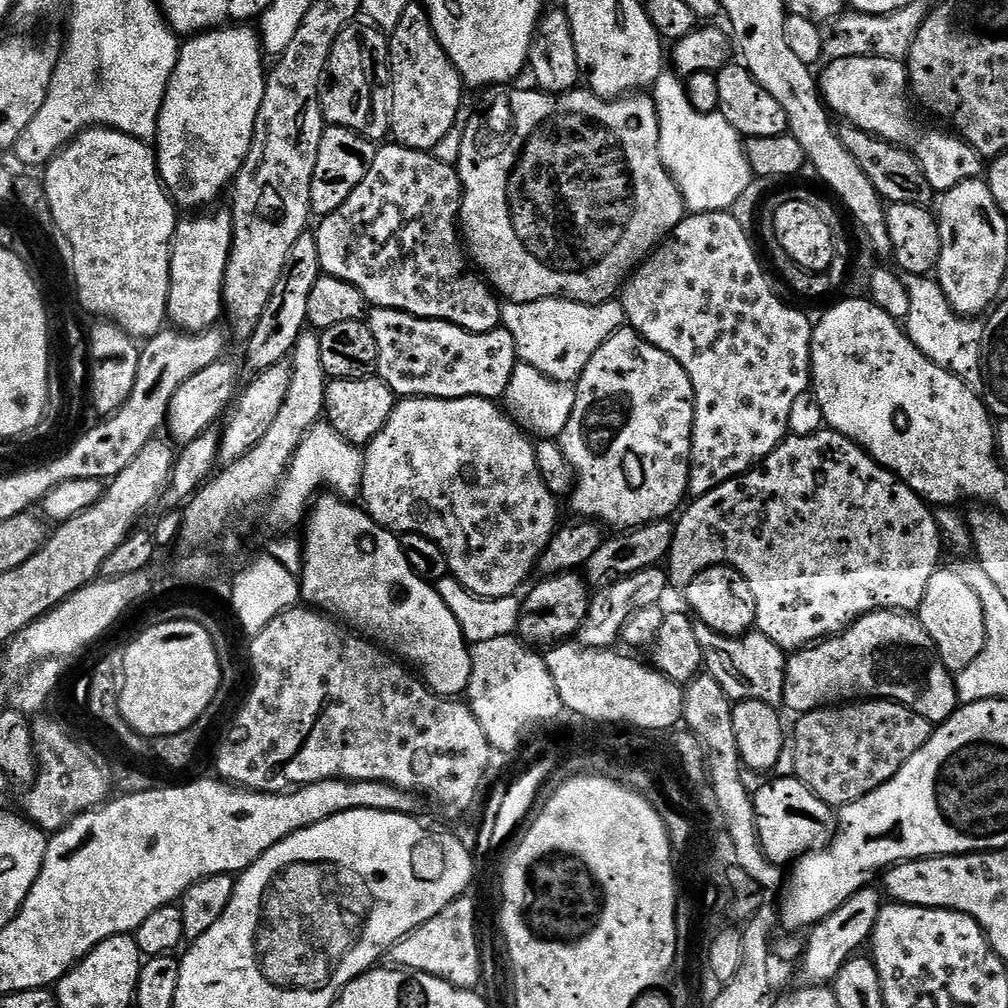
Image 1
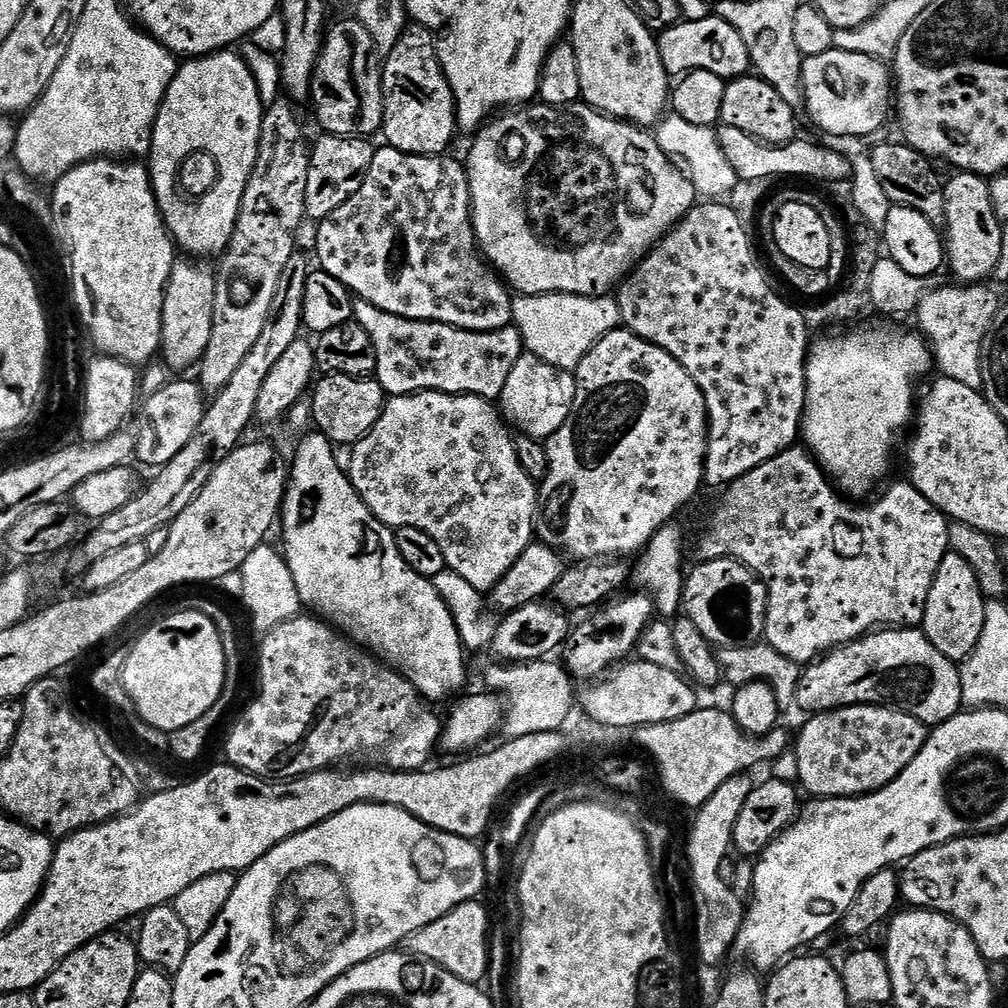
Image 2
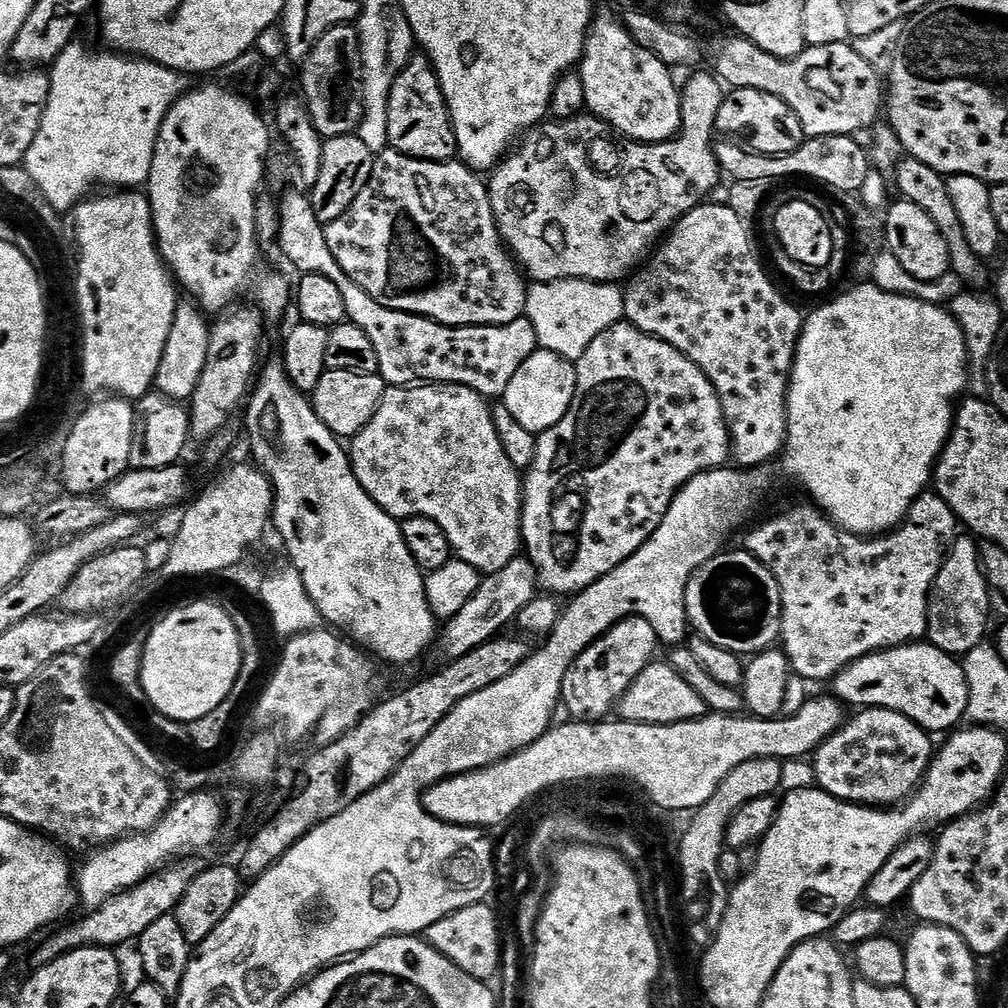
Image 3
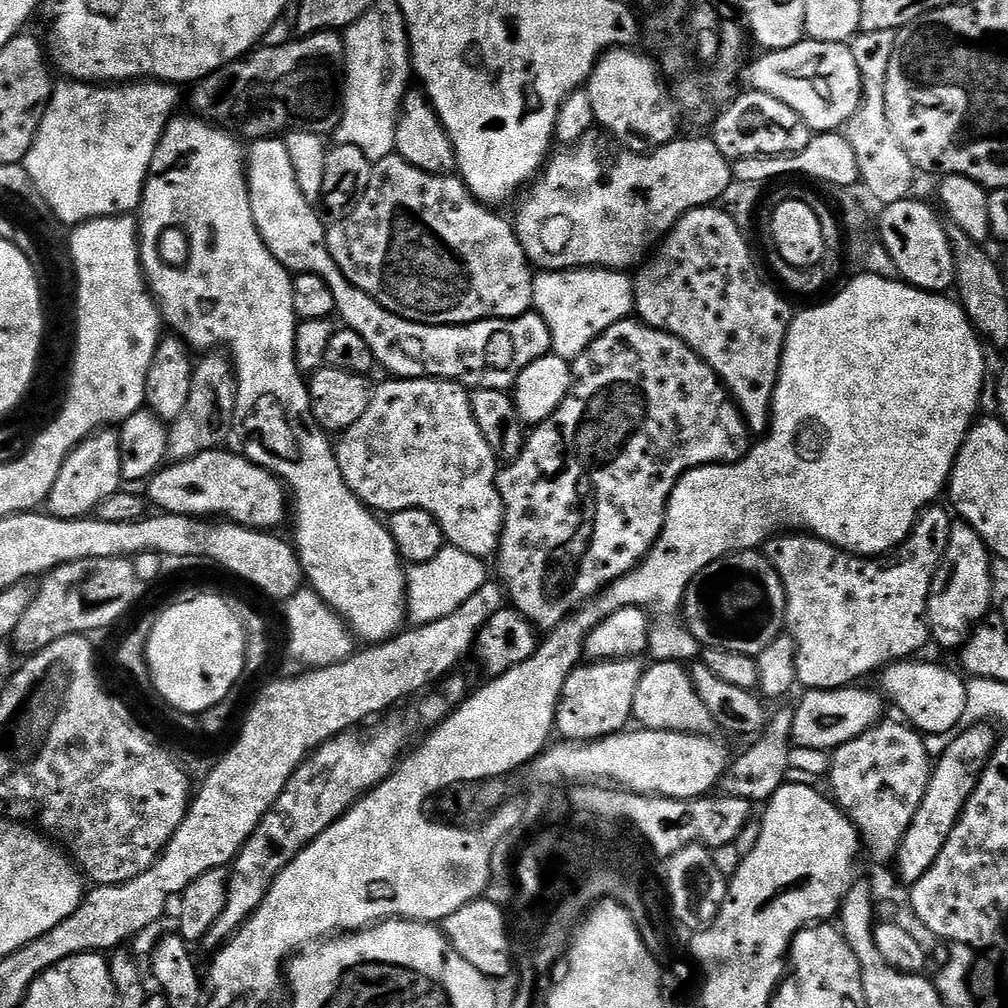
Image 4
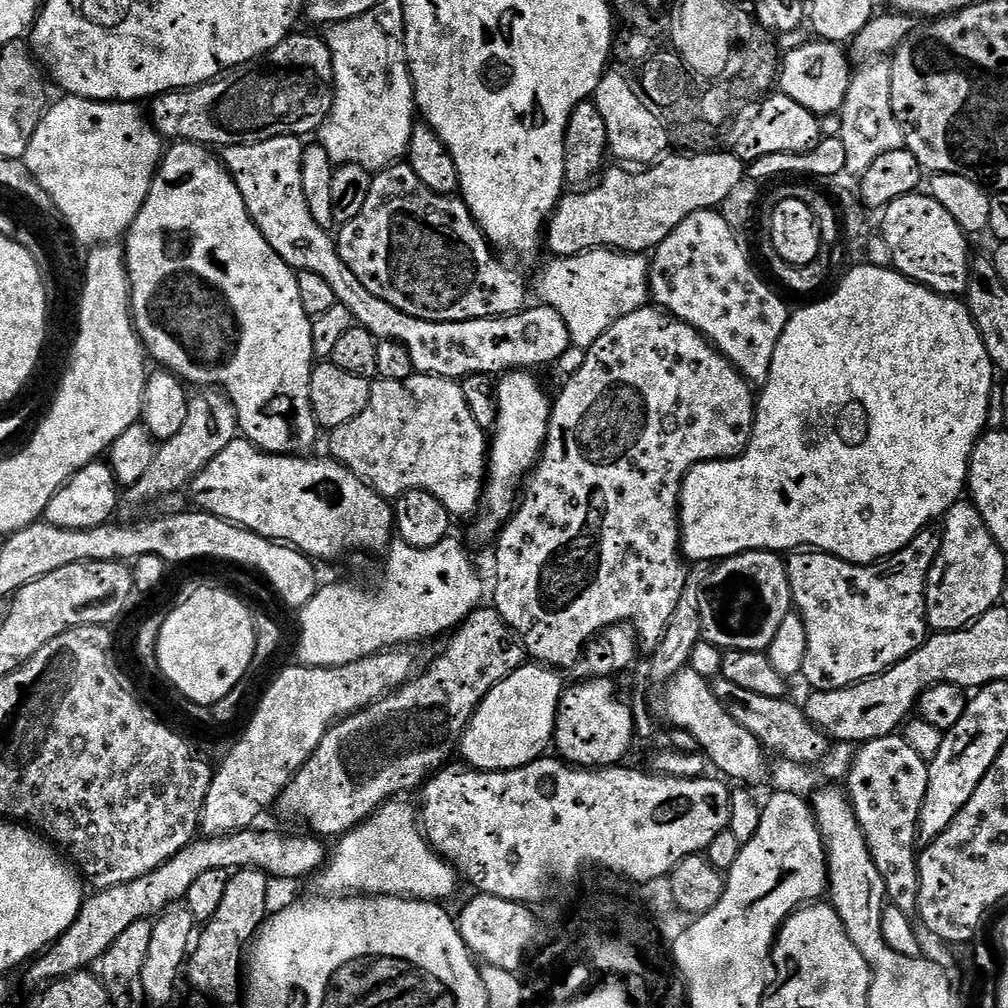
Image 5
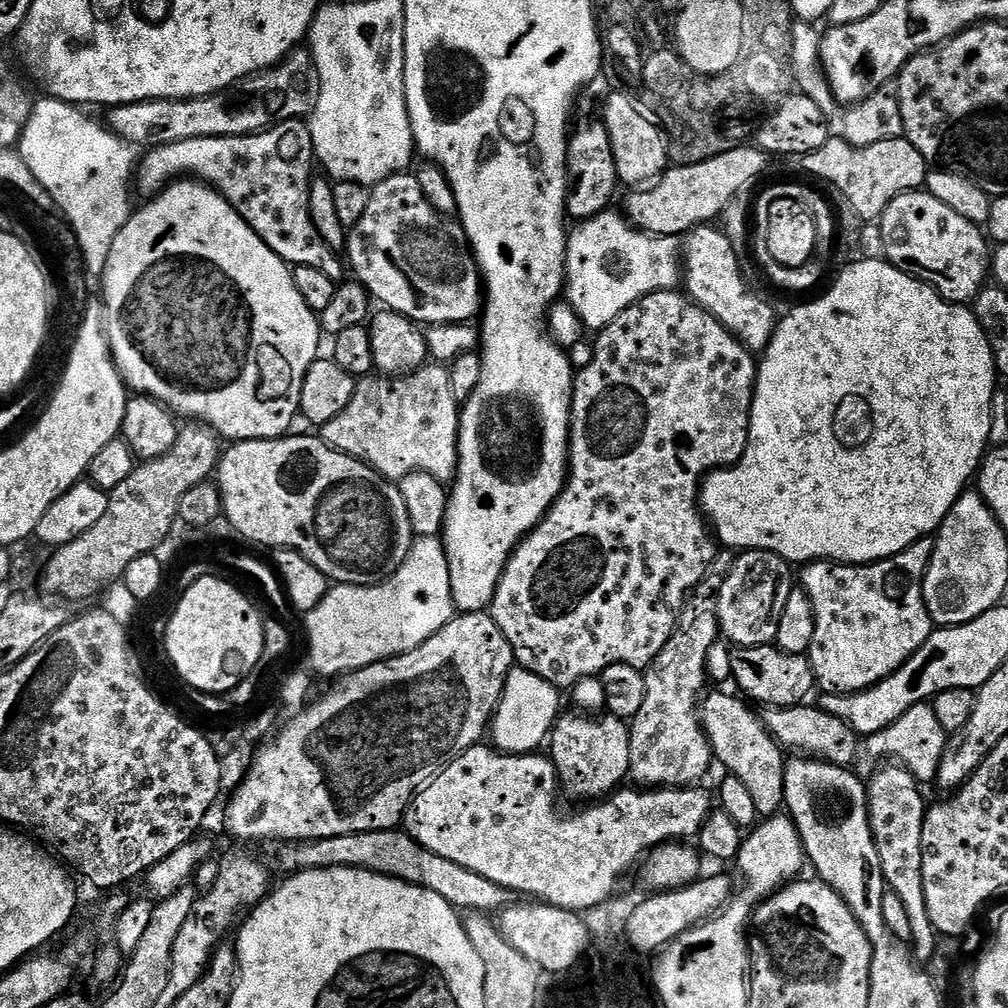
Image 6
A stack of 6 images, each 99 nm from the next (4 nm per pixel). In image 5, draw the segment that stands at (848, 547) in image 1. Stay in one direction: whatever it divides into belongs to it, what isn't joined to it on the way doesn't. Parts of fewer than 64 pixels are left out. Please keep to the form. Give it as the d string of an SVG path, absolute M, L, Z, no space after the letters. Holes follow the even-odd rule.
M929 526L902 551L875 564L851 564L829 552L815 550L796 550L787 557L792 602L806 626L806 662L802 662L802 680L809 684L812 692L842 690L851 684L861 684L887 668L893 668L924 644L930 635L924 595L928 575L941 546L941 529Z

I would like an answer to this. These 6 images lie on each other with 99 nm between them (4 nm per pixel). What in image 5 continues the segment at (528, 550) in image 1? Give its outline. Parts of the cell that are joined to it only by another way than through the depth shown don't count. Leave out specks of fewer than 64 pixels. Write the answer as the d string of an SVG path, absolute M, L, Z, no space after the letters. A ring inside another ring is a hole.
M413 374L404 381L377 379L372 384L366 410L362 410L358 418L331 429L330 436L331 459L362 478L362 482L369 484L380 496L395 498L403 492L422 490L432 494L453 518L477 515L480 497L484 495L490 444L485 429L474 422L474 414L470 414L470 406L466 406L466 398L457 381L423 374Z

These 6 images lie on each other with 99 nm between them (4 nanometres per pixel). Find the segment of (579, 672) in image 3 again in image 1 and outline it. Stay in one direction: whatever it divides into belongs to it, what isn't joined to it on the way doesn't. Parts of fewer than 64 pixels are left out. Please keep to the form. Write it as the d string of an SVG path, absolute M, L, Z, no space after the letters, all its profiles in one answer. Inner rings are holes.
M657 566L638 570L626 578L613 584L605 584L591 593L586 610L586 618L582 622L578 633L579 643L585 648L611 649L619 641L622 626L630 622L630 618L642 606L654 606L663 601L664 591L669 591L668 574L663 567Z

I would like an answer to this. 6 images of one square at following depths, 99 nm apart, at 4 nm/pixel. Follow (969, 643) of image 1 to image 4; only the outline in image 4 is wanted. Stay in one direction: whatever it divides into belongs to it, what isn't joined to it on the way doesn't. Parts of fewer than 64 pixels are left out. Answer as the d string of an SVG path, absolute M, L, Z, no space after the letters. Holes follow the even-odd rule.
M953 523L950 542L940 559L940 569L932 579L928 595L928 630L935 643L937 640L944 648L959 649L973 629L985 619L983 616L987 614L988 607L994 604L992 562L993 557L984 539L970 525Z

